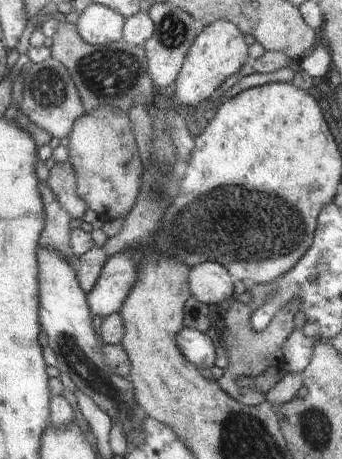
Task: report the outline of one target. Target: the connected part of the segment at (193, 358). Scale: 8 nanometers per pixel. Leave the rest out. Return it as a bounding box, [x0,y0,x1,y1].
[177,327,216,369]

